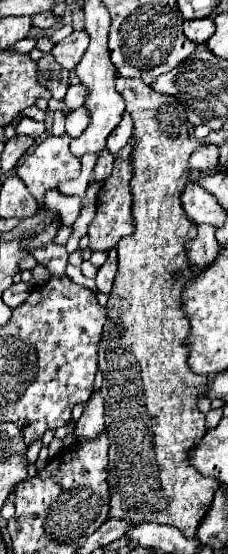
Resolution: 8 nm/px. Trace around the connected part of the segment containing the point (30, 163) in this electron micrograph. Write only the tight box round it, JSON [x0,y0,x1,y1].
[17,133,81,209]

